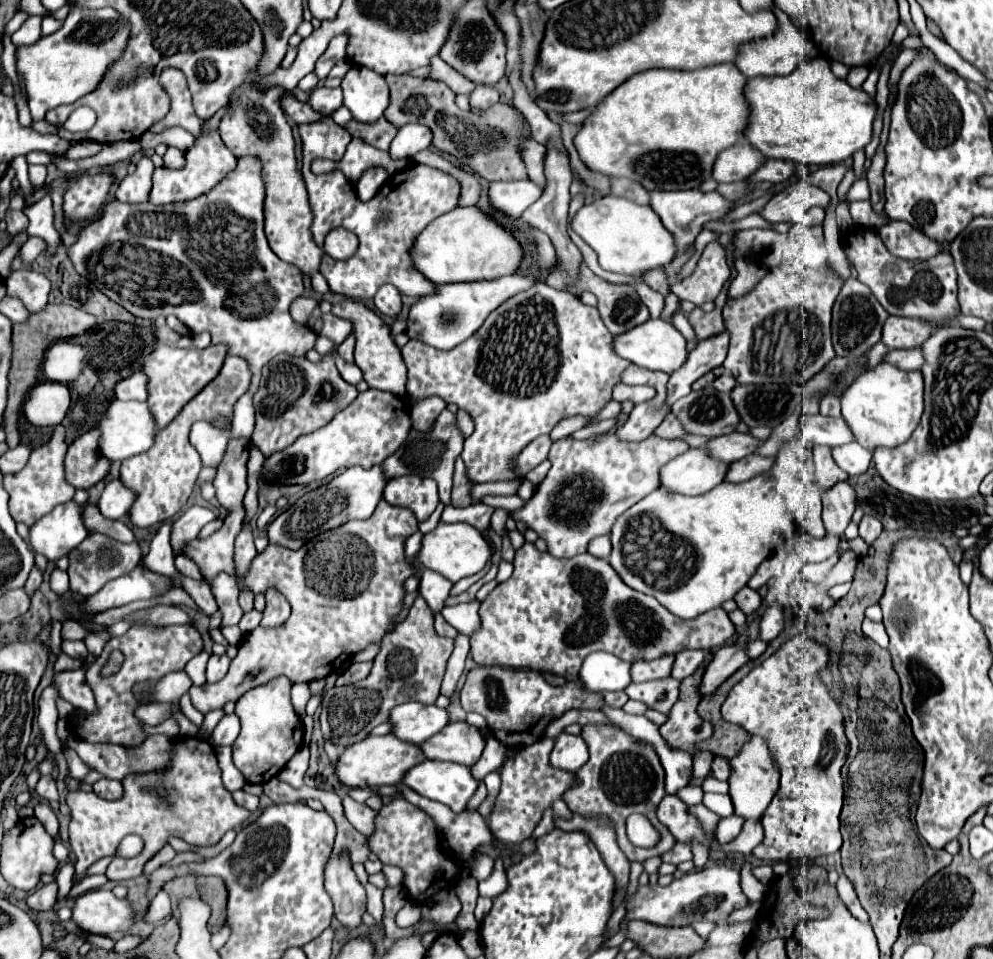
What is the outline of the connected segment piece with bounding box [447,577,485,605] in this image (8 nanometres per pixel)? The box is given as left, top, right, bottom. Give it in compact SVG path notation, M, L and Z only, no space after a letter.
M485 577L479 579L475 585L471 585L465 593L461 593L461 595L457 595L457 597L449 597L447 605L455 605L455 603L461 603L461 601L475 601L475 593L477 593L477 589L479 589L483 583L485 583Z

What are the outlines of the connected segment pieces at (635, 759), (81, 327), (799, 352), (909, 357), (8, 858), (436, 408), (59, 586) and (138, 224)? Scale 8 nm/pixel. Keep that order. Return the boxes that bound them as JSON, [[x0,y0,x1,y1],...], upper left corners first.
[[563,725,675,863],[3,305,97,449],[723,261,845,385],[883,349,923,371],[1,817,59,891],[411,397,445,431],[51,569,69,595],[67,157,315,467]]

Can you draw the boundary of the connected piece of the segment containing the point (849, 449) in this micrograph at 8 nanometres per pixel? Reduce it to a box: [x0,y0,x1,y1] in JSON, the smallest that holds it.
[831,443,871,477]

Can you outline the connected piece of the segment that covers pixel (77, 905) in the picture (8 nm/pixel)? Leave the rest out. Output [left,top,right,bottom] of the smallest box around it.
[71,889,135,935]

